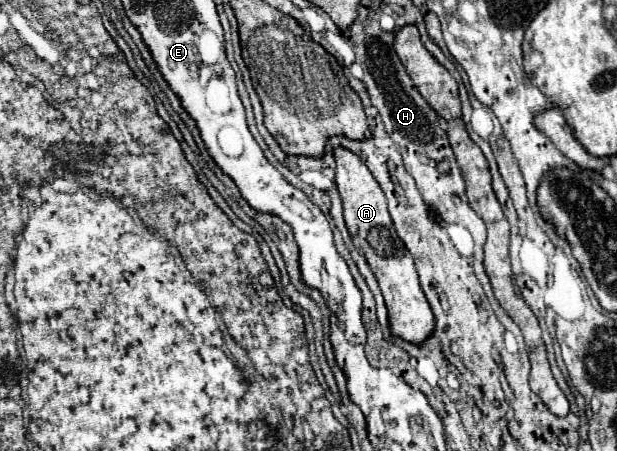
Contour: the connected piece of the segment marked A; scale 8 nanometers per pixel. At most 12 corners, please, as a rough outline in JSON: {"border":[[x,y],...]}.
{"border":[[339,146],[335,182],[353,246],[385,296],[391,334],[423,344],[435,316],[385,194]]}

